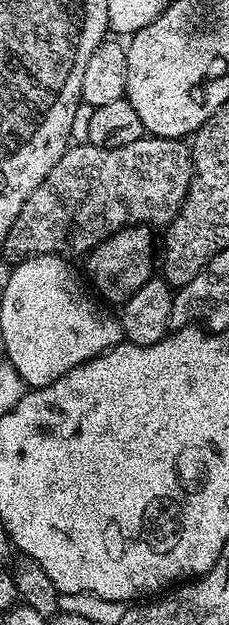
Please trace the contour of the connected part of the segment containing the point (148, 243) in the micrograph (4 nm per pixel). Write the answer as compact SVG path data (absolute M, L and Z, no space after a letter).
M141 224L124 226L115 234L105 238L95 250L85 255L84 262L86 262L87 274L85 277L87 279L90 277L94 281L95 287L93 286L93 289L107 303L121 304L127 302L132 296L132 292L136 292L136 288L140 288L148 279L155 277L156 238L154 242L154 234L155 231L151 227Z

